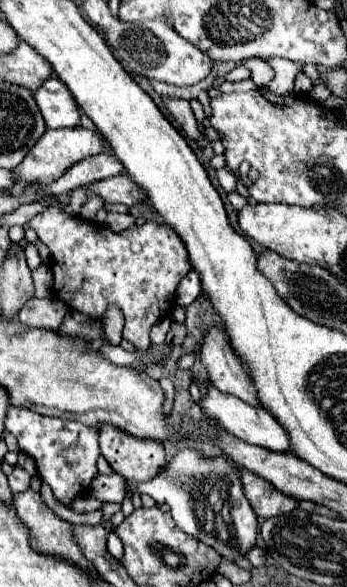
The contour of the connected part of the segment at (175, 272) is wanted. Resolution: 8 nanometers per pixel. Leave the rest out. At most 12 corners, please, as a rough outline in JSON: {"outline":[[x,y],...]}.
{"outline":[[51,207],[29,227],[53,291],[149,345],[193,269],[171,227],[115,233]]}

